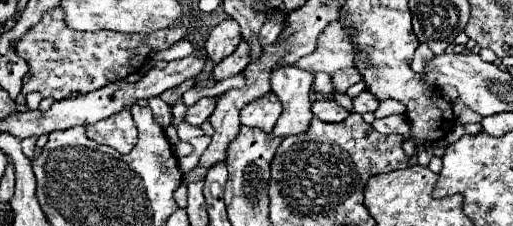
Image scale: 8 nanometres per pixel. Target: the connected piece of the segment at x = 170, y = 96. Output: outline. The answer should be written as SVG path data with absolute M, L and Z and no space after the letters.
M187 79L187 83L181 83L181 85L177 85L177 87L173 87L173 89L167 89L167 91L163 91L161 93L161 99L165 101L165 103L169 103L169 105L173 105L187 89L191 89L195 85L195 81L193 79Z

